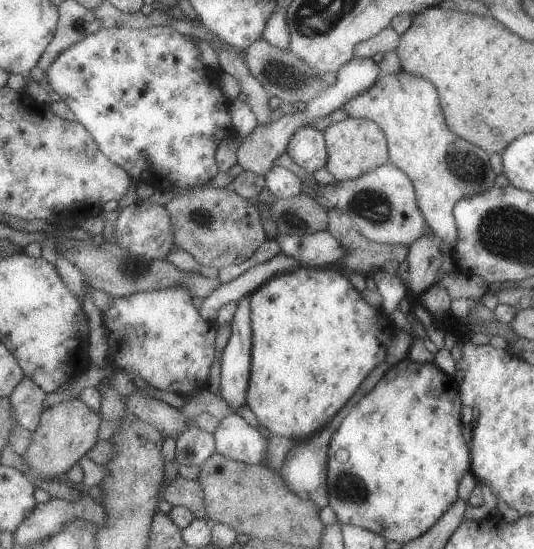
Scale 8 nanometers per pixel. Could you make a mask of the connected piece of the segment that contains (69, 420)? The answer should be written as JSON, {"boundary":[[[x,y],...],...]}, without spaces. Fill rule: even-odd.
{"boundary":[[[78,397],[44,409],[38,430],[32,433],[31,445],[23,456],[32,480],[52,480],[65,475],[98,444],[98,429],[104,416],[94,412]]]}

